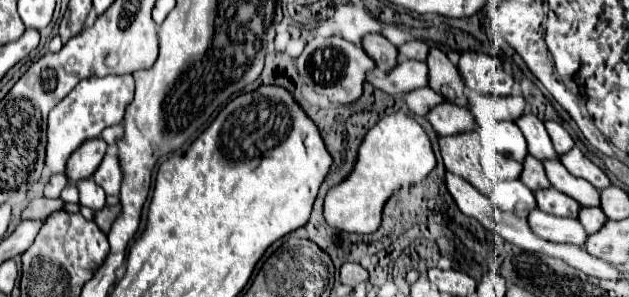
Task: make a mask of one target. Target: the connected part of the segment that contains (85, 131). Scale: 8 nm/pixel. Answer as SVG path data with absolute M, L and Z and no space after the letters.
M112 74L104 78L84 78L78 86L50 110L48 118L48 148L46 148L46 166L56 174L66 170L70 154L86 140L98 138L100 132L108 126L122 124L124 112L134 98L134 78L132 74Z

